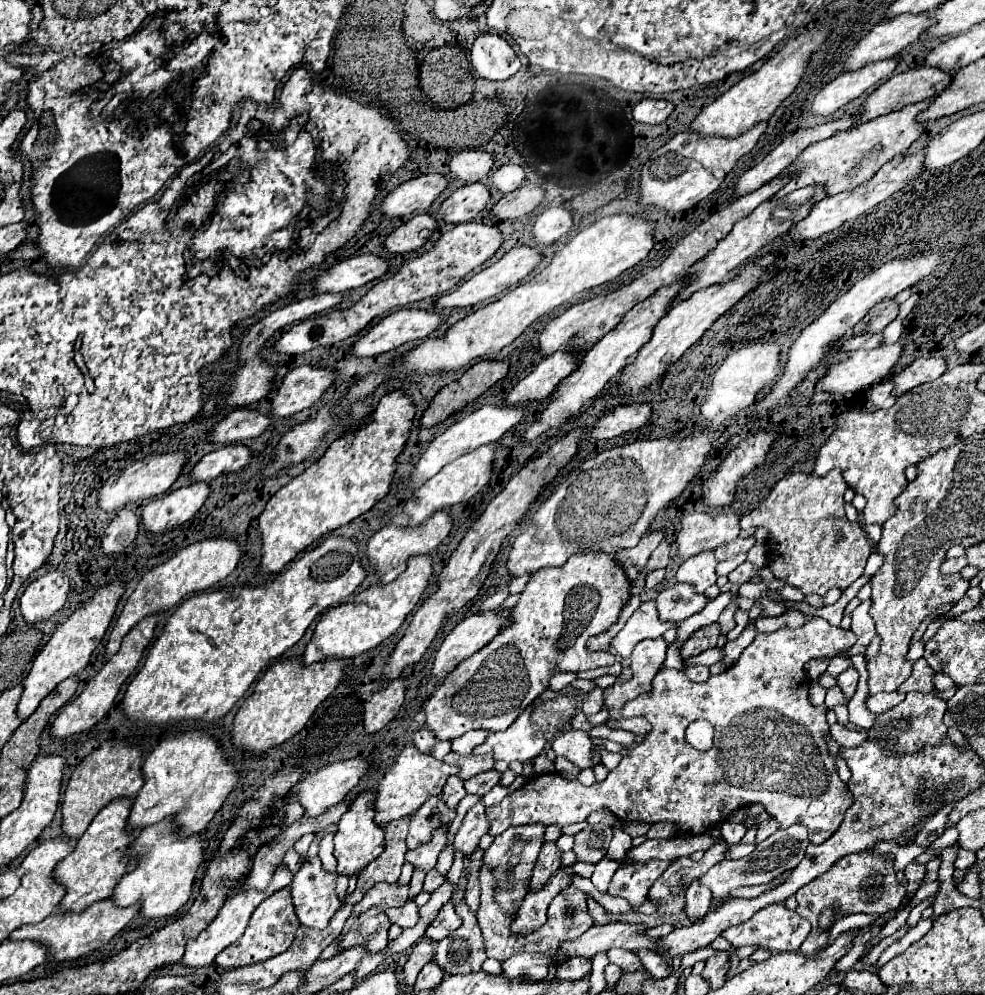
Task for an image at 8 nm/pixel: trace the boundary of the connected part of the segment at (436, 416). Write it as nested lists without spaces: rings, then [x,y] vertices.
[[[479,361],[467,373],[445,385],[429,403],[427,411],[421,417],[421,427],[433,427],[441,421],[445,421],[451,413],[461,411],[469,401],[485,393],[493,383],[497,383],[501,377],[505,377],[509,363],[507,361]]]

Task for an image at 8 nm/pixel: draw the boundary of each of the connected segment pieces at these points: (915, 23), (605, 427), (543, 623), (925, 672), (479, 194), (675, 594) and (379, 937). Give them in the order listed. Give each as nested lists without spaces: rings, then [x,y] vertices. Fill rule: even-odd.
[[[921,13],[881,21],[849,51],[843,71],[857,71],[859,67],[865,67],[873,61],[891,59],[911,45],[925,31],[925,27],[929,27],[929,17],[929,13]]]
[[[647,403],[617,405],[611,413],[601,417],[593,429],[593,439],[611,439],[627,431],[635,431],[651,417],[651,407]]]
[[[587,551],[587,553],[577,553],[577,555],[573,555],[565,565],[561,565],[561,567],[553,567],[553,569],[541,569],[541,571],[537,571],[537,573],[533,573],[531,575],[531,579],[529,579],[529,583],[525,585],[525,589],[521,591],[521,597],[519,597],[519,601],[511,607],[511,615],[509,615],[509,623],[499,631],[499,635],[489,643],[489,645],[485,645],[483,649],[479,649],[473,657],[469,657],[469,659],[465,659],[463,663],[459,663],[451,673],[449,673],[449,677],[435,689],[435,693],[429,697],[429,701],[427,701],[427,705],[425,705],[425,713],[427,713],[427,727],[435,733],[435,737],[437,739],[455,739],[455,737],[461,737],[463,733],[467,733],[467,731],[471,731],[471,729],[487,729],[487,731],[503,731],[503,729],[507,729],[515,719],[517,719],[517,715],[537,697],[537,695],[541,695],[541,691],[545,691],[547,689],[547,685],[549,685],[549,679],[551,679],[551,673],[555,671],[555,669],[559,669],[559,671],[587,671],[587,669],[595,669],[595,667],[605,667],[605,665],[613,665],[615,663],[615,657],[609,653],[609,651],[589,651],[587,649],[587,641],[591,639],[591,637],[595,637],[595,635],[601,635],[601,633],[605,633],[613,623],[617,623],[617,617],[619,617],[619,613],[621,613],[621,609],[623,609],[623,605],[629,601],[629,597],[631,597],[631,587],[633,587],[633,583],[629,581],[629,577],[625,575],[625,571],[623,571],[623,567],[611,557],[611,555],[607,555],[607,553],[603,553],[603,551]]]
[[[921,657],[913,663],[913,673],[907,677],[905,683],[901,683],[901,687],[897,689],[899,693],[909,693],[909,691],[921,691],[921,693],[929,693],[933,691],[933,677],[935,671],[929,667],[929,663]]]
[[[471,183],[455,189],[439,207],[439,217],[445,223],[465,223],[479,217],[489,201],[489,189],[483,183]]]
[[[675,583],[657,595],[657,611],[661,621],[681,623],[693,613],[699,613],[707,601],[709,599],[703,593],[697,593],[689,583]]]
[[[371,907],[359,915],[359,921],[355,923],[355,927],[343,937],[341,951],[367,943],[369,953],[377,953],[377,951],[385,949],[389,943],[389,937],[387,937],[389,927],[391,927],[389,917],[383,911],[379,911],[377,907]]]

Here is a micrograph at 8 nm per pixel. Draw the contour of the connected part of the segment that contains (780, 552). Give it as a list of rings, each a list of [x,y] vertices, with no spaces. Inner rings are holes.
[[[833,469],[823,477],[817,477],[815,473],[789,473],[775,489],[771,489],[769,499],[761,501],[741,519],[743,529],[769,529],[769,567],[773,575],[785,579],[793,587],[799,587],[805,595],[825,595],[831,587],[839,587],[841,591],[847,589],[857,577],[861,577],[867,557],[871,555],[871,545],[863,527],[847,521],[845,517],[843,495],[847,485],[841,471]]]

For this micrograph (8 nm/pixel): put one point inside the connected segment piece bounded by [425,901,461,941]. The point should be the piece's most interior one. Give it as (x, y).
(447, 921)

